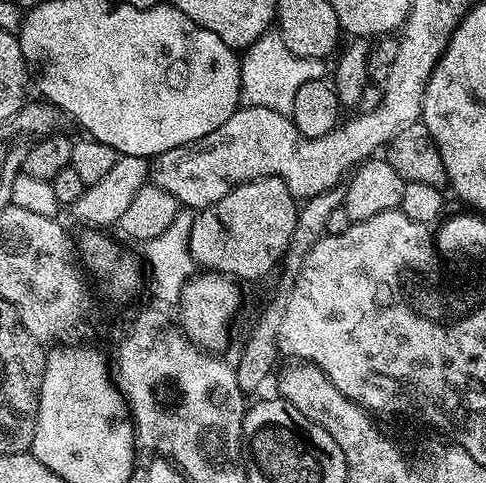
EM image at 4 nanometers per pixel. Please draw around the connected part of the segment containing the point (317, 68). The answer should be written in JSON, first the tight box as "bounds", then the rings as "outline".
{"bounds":[240,30,327,115],"outline":[[[269,30],[243,51],[240,64],[240,104],[243,107],[262,106],[276,113],[291,115],[295,95],[300,86],[310,80],[321,80],[327,73],[323,59],[304,59],[286,49],[277,31]]]}

